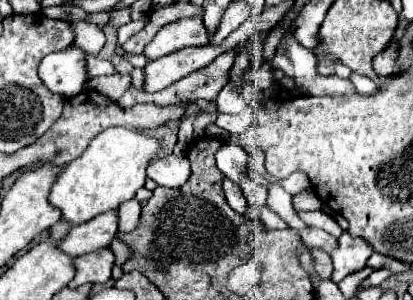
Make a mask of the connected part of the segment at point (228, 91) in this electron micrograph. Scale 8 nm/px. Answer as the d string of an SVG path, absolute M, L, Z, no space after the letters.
M227 83L217 96L218 111L221 113L241 113L245 109L243 89L235 89L231 83Z

